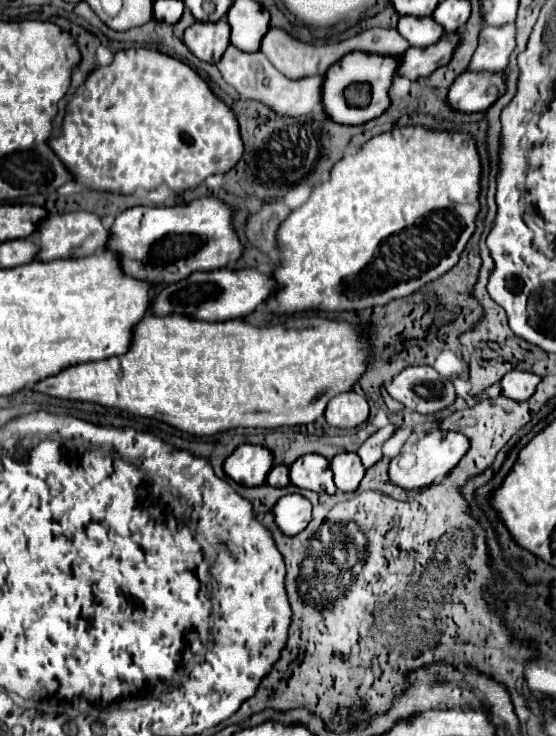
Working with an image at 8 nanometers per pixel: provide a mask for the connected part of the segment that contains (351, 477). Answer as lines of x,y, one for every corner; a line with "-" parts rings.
338,454
330,460
330,468
338,490
342,492
354,492
366,472
358,454

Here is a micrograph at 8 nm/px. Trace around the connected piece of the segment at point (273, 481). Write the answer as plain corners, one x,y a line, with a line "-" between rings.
274,466
266,478
266,482
270,486
276,486
276,488
282,488
282,486
288,486
290,484
290,476
288,476
288,468
286,466

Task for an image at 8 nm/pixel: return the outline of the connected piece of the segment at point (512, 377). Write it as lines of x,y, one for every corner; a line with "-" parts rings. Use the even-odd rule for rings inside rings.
508,372
502,382
502,396
510,398
510,400
528,400
538,386
540,378
532,372

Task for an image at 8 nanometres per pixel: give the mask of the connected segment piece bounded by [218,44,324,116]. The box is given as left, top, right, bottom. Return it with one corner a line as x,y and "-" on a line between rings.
230,44
228,50
224,52
224,58
218,62
218,68
220,68
224,80
230,86
234,86
238,90
238,94
242,94
244,98
268,102
268,106
272,106
272,110
276,110
278,114
302,116
302,114
308,114
308,110
314,110
316,106
322,104
324,76
306,76
306,78
290,80
284,74
280,74
262,52
248,54

